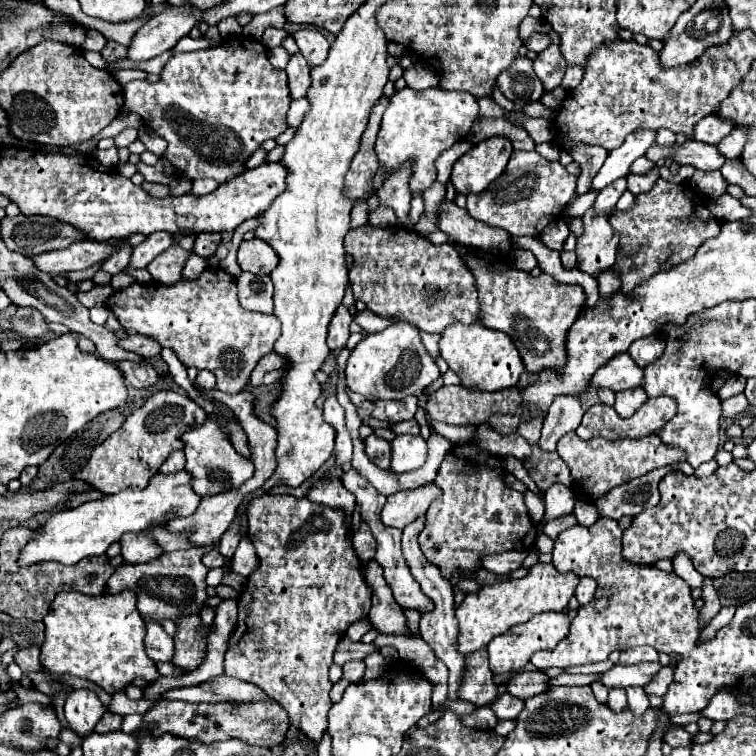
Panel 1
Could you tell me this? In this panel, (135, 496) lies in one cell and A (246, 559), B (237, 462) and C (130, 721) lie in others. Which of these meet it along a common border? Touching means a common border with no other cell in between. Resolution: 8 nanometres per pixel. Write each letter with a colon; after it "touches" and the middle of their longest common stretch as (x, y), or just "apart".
A: apart
B: touches (191, 483)
C: apart

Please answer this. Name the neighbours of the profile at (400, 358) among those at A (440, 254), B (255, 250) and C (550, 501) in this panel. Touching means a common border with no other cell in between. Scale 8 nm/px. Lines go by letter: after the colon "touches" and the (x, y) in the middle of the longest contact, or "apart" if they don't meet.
A: touches (409, 322)
B: apart
C: apart

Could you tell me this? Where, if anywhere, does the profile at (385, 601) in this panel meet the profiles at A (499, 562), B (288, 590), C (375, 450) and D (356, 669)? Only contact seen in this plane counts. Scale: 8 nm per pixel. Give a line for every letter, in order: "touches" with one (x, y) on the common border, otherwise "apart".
A: apart
B: touches (371, 593)
C: apart
D: apart

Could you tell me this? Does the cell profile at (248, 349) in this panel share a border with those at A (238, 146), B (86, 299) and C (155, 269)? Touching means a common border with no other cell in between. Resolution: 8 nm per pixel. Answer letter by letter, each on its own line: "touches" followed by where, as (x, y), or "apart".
A: apart
B: touches (108, 298)
C: touches (167, 284)

